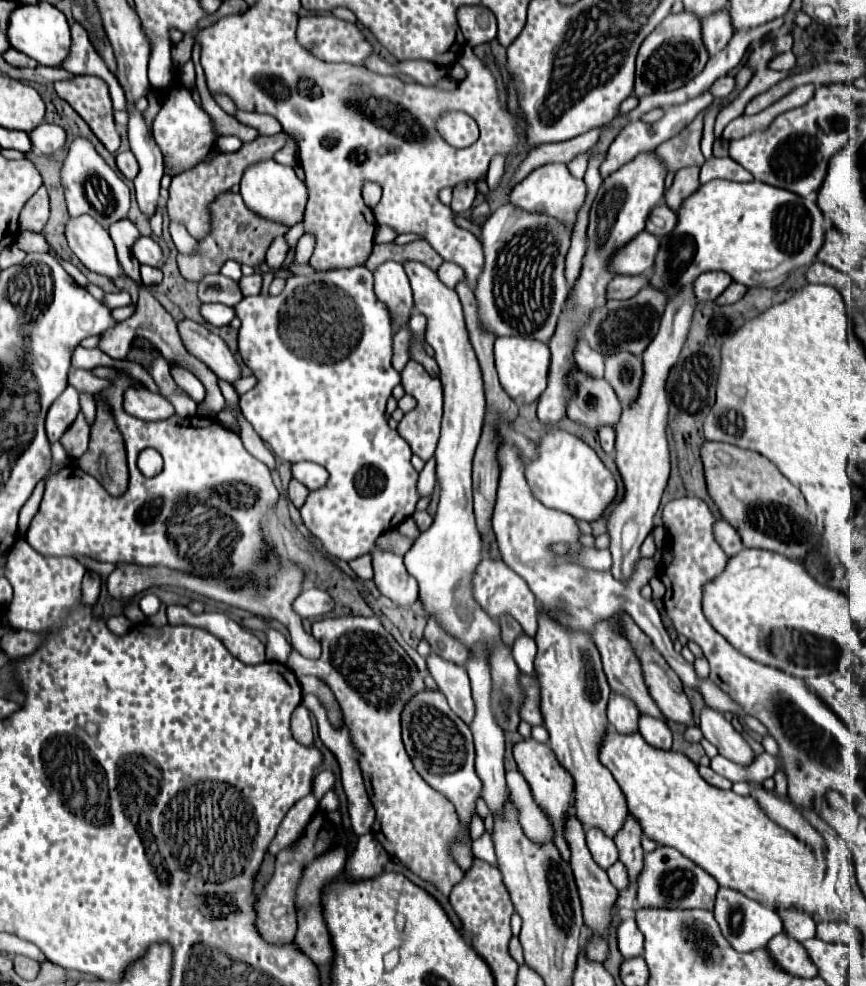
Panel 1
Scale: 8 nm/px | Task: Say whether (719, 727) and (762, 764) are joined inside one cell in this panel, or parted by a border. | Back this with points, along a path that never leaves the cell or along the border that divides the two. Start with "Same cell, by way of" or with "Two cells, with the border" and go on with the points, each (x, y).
Two cells, with the border (719, 754), (741, 765), (750, 765), (750, 762), (752, 762), (754, 756), (756, 756), (757, 754)

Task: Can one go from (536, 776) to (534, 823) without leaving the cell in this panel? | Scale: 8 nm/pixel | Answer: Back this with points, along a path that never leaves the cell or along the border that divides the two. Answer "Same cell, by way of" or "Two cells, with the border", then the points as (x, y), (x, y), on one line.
Two cells, with the border (518, 770), (527, 780), (535, 803), (548, 814), (551, 820), (553, 828), (552, 840)

